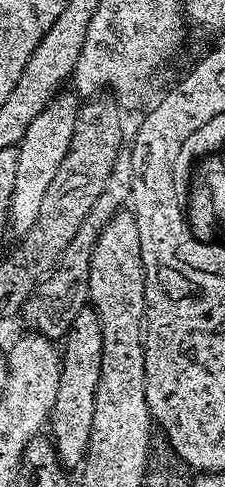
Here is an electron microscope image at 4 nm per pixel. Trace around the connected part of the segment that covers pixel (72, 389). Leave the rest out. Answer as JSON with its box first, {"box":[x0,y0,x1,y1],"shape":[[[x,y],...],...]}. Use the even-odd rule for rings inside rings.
{"box":[47,308,103,468],"shape":[[[86,308],[79,312],[79,316],[75,316],[71,328],[65,333],[63,345],[59,350],[59,388],[49,413],[47,434],[53,440],[61,465],[72,468],[84,463],[85,454],[89,450],[91,420],[95,420],[95,392],[99,388],[99,372],[103,368],[103,328],[95,311]]]}

